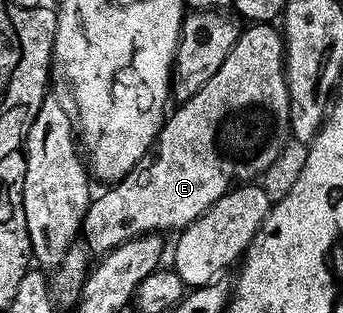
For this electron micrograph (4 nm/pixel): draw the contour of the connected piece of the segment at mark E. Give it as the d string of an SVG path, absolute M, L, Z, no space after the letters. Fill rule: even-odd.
M271 22L257 23L245 26L240 33L240 39L230 49L230 53L226 57L226 61L222 61L222 69L218 69L218 73L214 73L214 77L210 77L210 81L206 81L206 85L202 85L202 89L198 89L191 97L183 100L179 104L180 108L173 110L167 116L164 128L160 130L160 138L154 144L154 156L145 157L124 176L123 179L113 182L109 191L104 191L93 198L92 204L88 206L88 212L84 218L82 228L83 242L88 242L88 247L92 251L100 251L99 253L107 253L131 239L138 239L141 235L151 235L153 233L173 233L179 232L185 227L189 227L191 223L198 217L202 217L202 213L206 213L206 209L210 209L220 198L230 190L230 182L236 175L236 167L257 167L260 171L268 171L280 159L280 154L284 151L284 146L290 143L292 139L292 122L290 121L290 93L288 92L288 77L286 74L286 44L284 36L279 30L272 28Z

